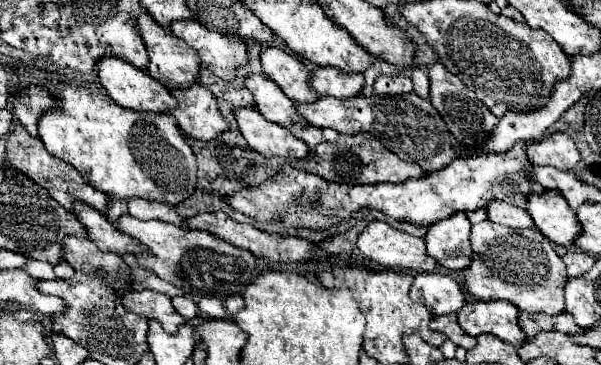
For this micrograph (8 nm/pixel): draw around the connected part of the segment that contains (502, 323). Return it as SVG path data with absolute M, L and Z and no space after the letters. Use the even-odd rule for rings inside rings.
M507 300L499 302L467 302L459 312L459 326L469 336L493 334L511 346L527 340L519 326L519 310Z

